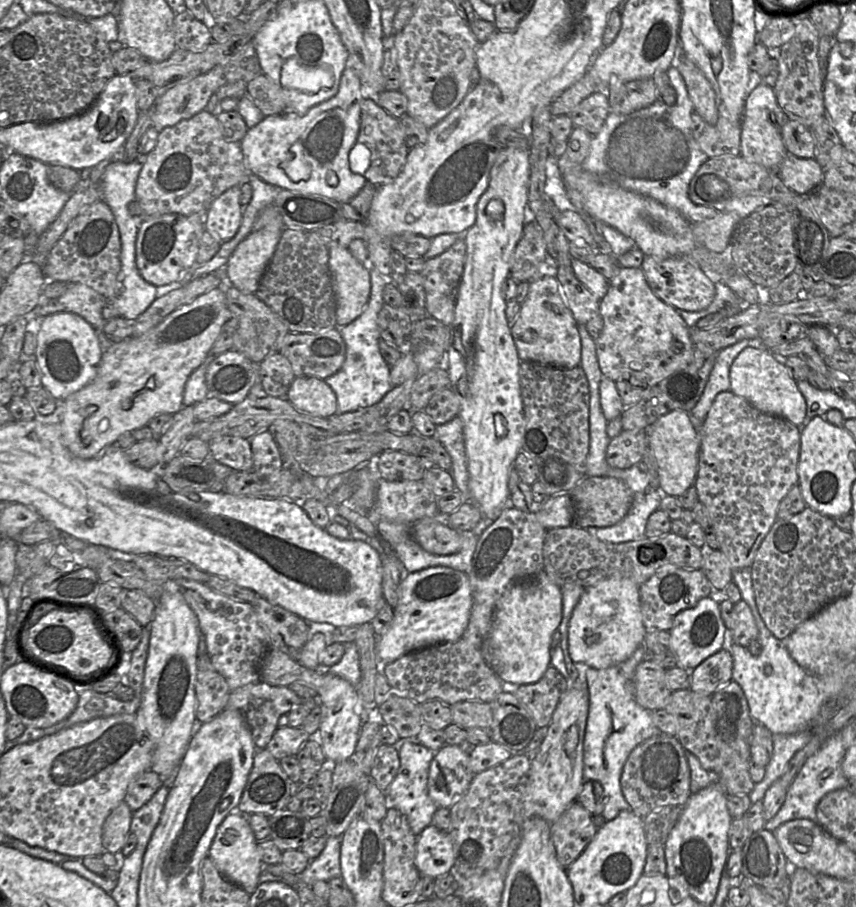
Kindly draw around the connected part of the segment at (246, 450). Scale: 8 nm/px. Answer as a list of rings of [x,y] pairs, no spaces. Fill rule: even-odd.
[[[217,437],[208,446],[212,460],[229,466],[233,471],[249,471],[253,468],[251,445],[246,438]]]

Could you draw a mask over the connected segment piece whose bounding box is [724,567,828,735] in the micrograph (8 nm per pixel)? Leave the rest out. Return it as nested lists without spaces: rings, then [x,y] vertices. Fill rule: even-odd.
[[[751,567],[733,570],[732,578],[740,590],[742,600],[752,611],[759,631],[757,640],[761,645],[761,653],[754,656],[746,647],[733,643],[729,629],[726,629],[724,634],[724,648],[731,653],[733,659],[732,680],[744,692],[751,717],[773,735],[790,735],[802,731],[813,733],[813,730],[818,728],[818,714],[828,701],[823,692],[822,680],[799,666],[789,654],[784,642],[777,639],[766,627],[756,605]]]

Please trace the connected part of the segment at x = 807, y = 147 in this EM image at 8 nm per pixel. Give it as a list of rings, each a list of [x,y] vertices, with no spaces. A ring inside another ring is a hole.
[[[789,119],[779,127],[788,154],[798,158],[810,159],[815,157],[816,144],[810,128]]]

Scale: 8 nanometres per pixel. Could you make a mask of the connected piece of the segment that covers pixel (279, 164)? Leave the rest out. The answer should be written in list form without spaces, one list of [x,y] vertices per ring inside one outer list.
[[[346,67],[337,94],[312,107],[305,115],[288,111],[265,116],[257,125],[248,129],[240,142],[247,172],[278,188],[318,194],[340,203],[351,199],[367,182],[363,175],[352,172],[349,167],[349,154],[357,143],[360,130],[361,101],[365,94],[358,75],[351,67]]]

